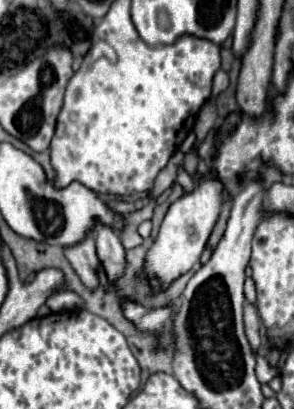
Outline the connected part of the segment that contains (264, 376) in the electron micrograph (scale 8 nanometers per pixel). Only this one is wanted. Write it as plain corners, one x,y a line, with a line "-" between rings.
258,357
258,365
256,365
256,377
258,381
264,385
264,383
270,383
272,377
278,375
278,367
270,365
266,357

